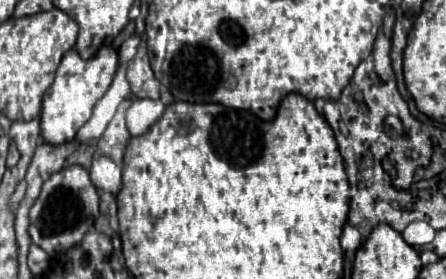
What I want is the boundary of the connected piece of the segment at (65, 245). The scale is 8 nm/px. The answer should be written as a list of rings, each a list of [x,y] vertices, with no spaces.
[[[67,166],[53,174],[45,184],[31,208],[31,228],[29,234],[37,246],[47,252],[69,250],[79,244],[81,238],[93,228],[99,218],[99,196],[89,180],[89,172],[83,166]]]

